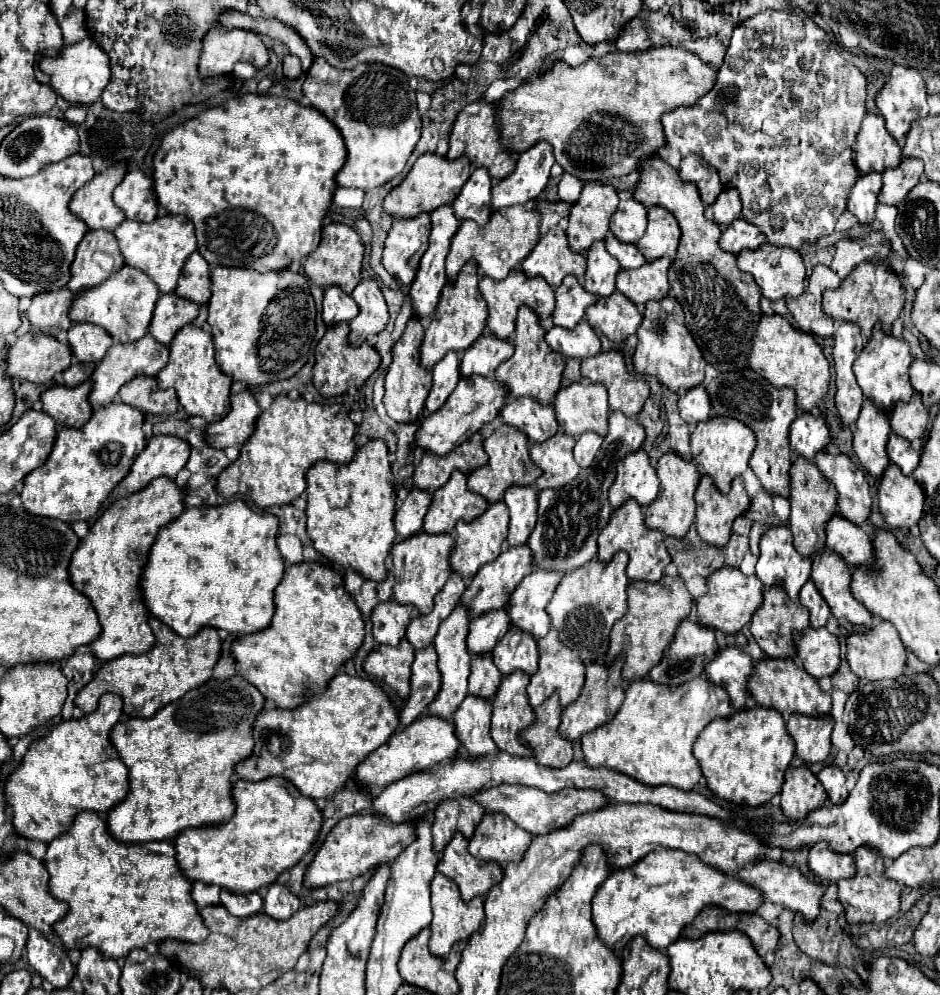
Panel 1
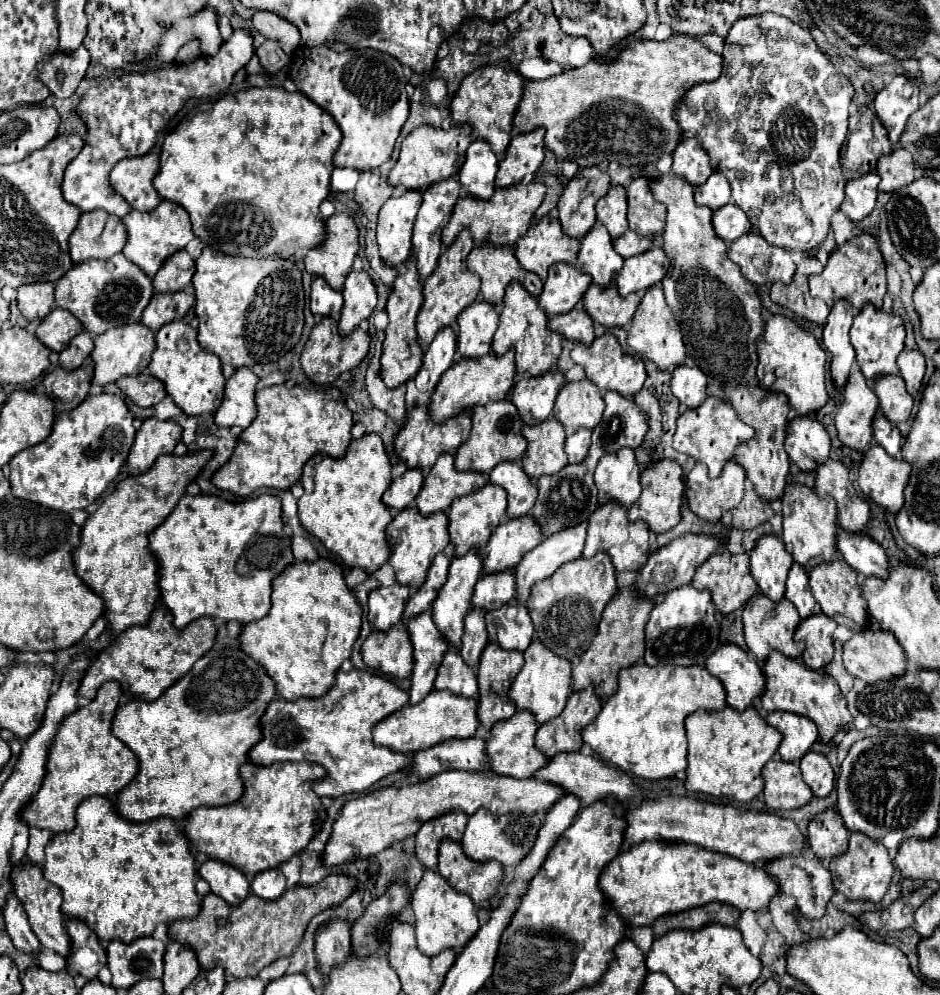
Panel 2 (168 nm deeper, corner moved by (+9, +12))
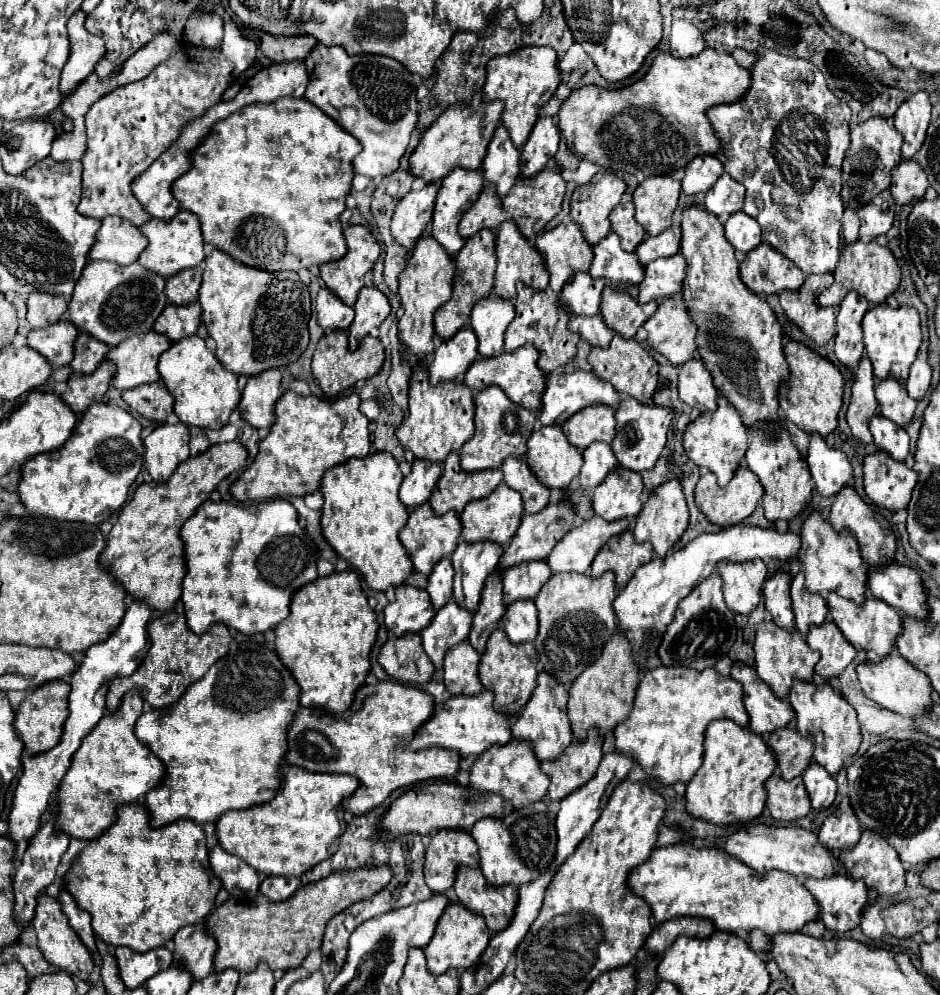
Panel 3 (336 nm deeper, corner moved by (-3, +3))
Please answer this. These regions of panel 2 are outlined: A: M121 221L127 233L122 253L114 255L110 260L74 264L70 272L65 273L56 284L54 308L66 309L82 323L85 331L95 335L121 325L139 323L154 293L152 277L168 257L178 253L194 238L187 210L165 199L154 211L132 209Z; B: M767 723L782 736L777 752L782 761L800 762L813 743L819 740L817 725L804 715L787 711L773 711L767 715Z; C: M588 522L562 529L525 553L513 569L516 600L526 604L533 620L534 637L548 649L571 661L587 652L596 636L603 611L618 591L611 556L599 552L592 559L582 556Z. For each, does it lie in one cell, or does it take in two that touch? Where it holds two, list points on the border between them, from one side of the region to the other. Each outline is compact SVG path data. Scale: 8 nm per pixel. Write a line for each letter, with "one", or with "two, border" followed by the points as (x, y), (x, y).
A: two, border (122, 251), (136, 264), (151, 277)
B: one
C: two, border (581, 556), (561, 564), (545, 579), (540, 580), (530, 590), (526, 603)

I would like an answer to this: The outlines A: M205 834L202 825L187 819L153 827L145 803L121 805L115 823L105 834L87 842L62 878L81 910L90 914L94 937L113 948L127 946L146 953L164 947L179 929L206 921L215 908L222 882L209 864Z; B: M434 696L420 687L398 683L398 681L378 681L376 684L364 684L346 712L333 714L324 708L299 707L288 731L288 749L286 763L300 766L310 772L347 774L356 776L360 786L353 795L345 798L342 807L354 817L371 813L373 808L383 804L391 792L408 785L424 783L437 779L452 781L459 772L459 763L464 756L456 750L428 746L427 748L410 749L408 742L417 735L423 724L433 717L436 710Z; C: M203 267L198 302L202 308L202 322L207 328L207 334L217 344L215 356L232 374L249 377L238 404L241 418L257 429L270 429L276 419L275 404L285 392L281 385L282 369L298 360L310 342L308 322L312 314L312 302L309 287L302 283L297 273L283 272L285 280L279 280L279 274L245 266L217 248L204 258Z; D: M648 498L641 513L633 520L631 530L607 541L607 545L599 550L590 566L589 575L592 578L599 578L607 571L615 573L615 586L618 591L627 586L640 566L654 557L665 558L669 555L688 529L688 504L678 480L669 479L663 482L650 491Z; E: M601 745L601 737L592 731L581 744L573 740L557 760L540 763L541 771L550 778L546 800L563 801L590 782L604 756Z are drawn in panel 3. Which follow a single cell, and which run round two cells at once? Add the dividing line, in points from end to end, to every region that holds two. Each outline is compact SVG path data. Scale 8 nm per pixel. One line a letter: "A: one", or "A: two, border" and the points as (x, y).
A: one
B: one
C: two, border (281, 369), (279, 367), (271, 367), (249, 377)
D: two, border (631, 530), (637, 542), (646, 541), (651, 546), (654, 556)
E: one

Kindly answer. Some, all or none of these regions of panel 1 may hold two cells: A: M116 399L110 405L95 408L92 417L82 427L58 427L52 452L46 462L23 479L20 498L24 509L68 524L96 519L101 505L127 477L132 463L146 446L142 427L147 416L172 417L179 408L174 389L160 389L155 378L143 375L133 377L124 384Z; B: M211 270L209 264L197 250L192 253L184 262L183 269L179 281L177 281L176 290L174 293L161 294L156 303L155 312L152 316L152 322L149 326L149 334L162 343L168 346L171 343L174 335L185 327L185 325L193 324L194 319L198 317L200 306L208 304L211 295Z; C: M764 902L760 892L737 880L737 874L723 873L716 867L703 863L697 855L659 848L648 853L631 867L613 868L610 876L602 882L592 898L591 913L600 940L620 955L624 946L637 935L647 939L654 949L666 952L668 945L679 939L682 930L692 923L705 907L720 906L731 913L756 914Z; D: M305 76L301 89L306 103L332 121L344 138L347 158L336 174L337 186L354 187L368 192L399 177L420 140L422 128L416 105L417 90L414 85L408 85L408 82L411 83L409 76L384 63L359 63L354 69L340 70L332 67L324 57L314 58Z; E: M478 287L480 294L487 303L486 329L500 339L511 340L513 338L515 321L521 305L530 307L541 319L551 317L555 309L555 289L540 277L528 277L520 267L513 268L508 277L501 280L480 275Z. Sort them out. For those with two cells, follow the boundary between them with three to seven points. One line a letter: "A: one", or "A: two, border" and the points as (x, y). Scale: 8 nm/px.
A: two, border (117, 400), (131, 404), (147, 415)
B: two, border (174, 292), (177, 296), (186, 297), (199, 306)
C: one
D: one
E: one

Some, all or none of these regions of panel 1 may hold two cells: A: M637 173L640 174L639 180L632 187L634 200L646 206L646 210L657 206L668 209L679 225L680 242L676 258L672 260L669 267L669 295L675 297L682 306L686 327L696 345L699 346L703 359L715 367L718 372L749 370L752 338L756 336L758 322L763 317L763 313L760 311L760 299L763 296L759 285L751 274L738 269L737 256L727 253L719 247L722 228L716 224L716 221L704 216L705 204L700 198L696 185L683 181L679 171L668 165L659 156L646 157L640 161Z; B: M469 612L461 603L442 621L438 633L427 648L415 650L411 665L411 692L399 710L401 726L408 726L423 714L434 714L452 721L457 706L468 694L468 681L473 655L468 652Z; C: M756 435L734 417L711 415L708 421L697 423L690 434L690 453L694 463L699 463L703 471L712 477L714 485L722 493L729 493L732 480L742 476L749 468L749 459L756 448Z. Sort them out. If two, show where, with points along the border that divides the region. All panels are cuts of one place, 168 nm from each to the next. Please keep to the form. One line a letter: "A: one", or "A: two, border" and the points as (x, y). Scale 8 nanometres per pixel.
A: one
B: two, border (432, 643), (440, 674), (440, 688), (435, 699), (427, 707), (427, 713)
C: one

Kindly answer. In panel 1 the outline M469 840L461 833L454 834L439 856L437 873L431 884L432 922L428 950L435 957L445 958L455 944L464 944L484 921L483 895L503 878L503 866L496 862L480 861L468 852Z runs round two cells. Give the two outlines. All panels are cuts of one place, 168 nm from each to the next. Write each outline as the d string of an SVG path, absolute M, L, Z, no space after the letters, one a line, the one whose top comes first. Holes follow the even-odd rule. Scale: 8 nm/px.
M461 833L454 834L439 856L437 872L458 885L462 901L483 897L503 878L503 866L496 862L480 861L468 852L469 840Z
M437 872L431 884L432 922L428 950L435 957L445 958L455 944L464 944L477 931L481 930L484 921L484 898L474 897L469 902L462 901L458 885L450 878Z

